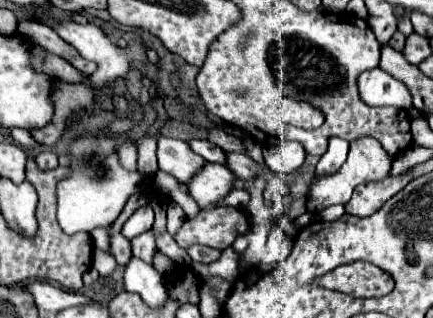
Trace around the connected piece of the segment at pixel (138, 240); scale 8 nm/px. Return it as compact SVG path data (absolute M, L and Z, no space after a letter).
M145 231L139 237L135 237L131 241L131 247L133 247L133 257L141 257L141 261L153 263L153 255L155 255L157 247L155 247L155 239L153 239L151 231Z

